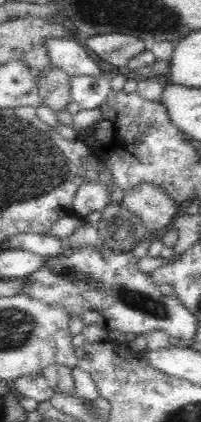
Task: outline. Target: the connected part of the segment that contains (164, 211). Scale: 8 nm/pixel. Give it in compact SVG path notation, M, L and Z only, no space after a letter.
M147 182L124 191L121 202L131 214L141 218L154 235L171 227L172 220L181 211L161 187Z

